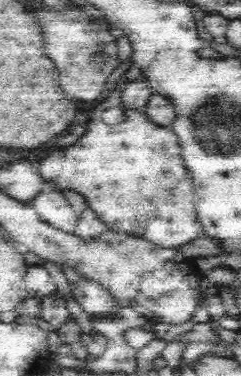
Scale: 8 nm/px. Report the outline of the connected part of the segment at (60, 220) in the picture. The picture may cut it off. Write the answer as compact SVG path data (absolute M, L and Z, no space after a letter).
M45 188L32 199L30 204L35 208L41 221L55 226L65 233L74 232L79 215L75 213L67 197L58 190Z

